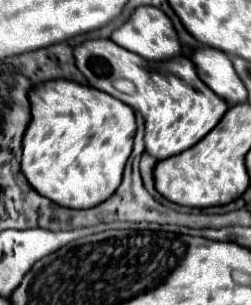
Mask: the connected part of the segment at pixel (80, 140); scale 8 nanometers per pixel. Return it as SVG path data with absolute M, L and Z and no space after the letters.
M49 80L29 90L31 122L23 136L21 170L45 198L67 208L93 208L119 186L137 130L131 106L71 80Z

